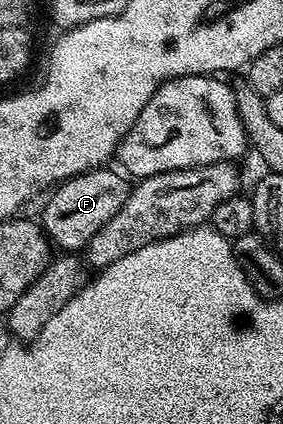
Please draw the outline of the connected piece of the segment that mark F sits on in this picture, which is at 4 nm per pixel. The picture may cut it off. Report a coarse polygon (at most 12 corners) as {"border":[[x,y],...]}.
{"border":[[112,167],[59,182],[38,216],[60,251],[82,251],[126,203]]}

